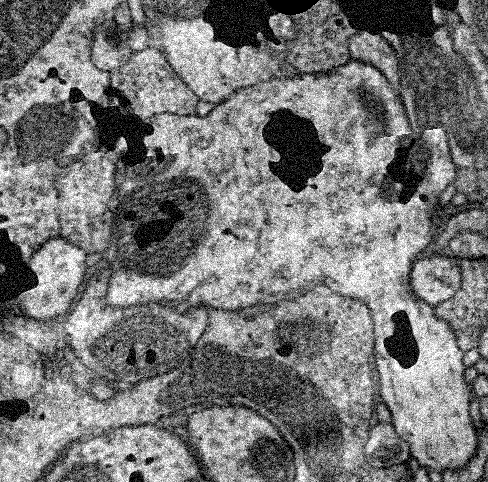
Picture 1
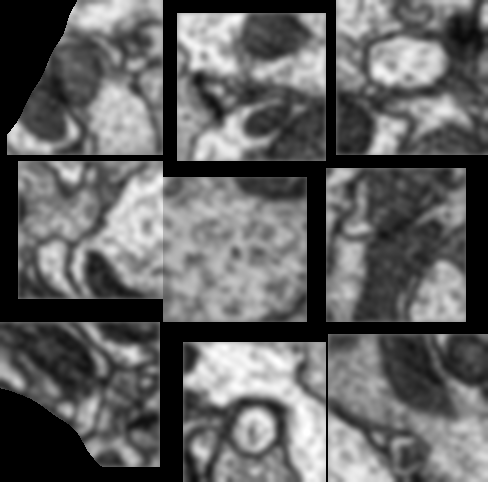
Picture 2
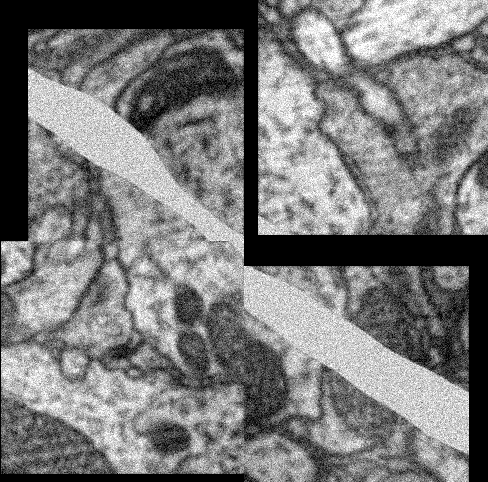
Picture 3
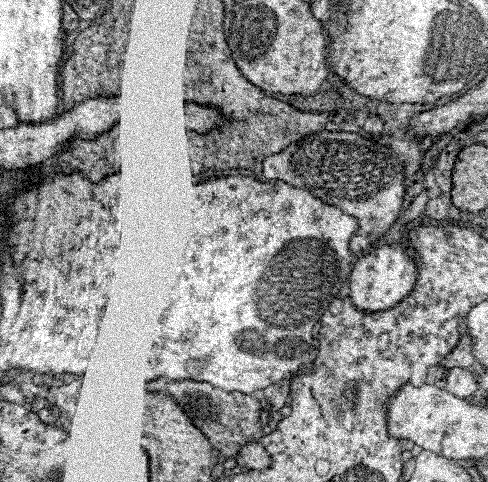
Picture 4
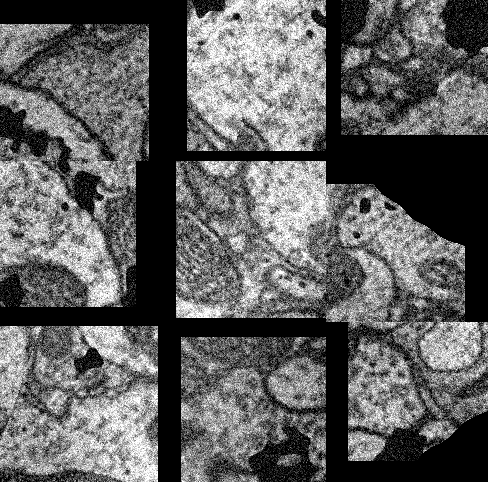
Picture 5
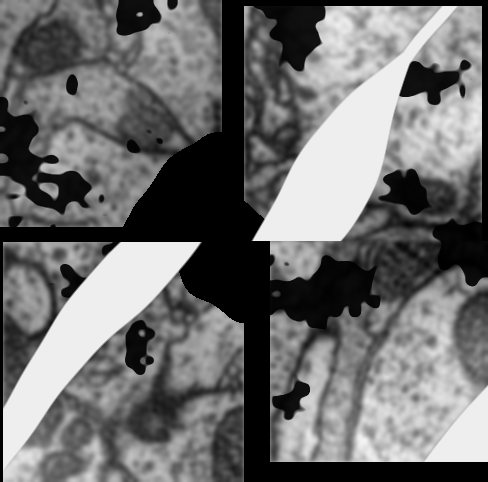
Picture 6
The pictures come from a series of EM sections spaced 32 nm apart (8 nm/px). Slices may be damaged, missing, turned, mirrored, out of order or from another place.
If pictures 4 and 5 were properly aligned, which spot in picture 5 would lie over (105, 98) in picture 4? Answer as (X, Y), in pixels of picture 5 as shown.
(58, 109)

